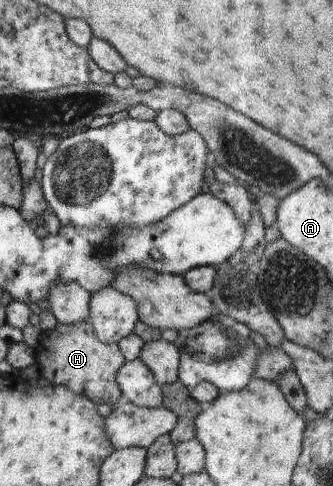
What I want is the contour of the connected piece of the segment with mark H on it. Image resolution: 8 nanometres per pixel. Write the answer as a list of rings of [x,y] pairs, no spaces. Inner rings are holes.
[[[90,321],[70,325],[57,322],[53,330],[42,331],[34,350],[40,375],[52,385],[66,386],[76,393],[84,393],[96,405],[106,403],[116,406],[116,401],[120,399],[116,376],[126,358],[118,344],[105,344],[99,340],[95,326]]]

